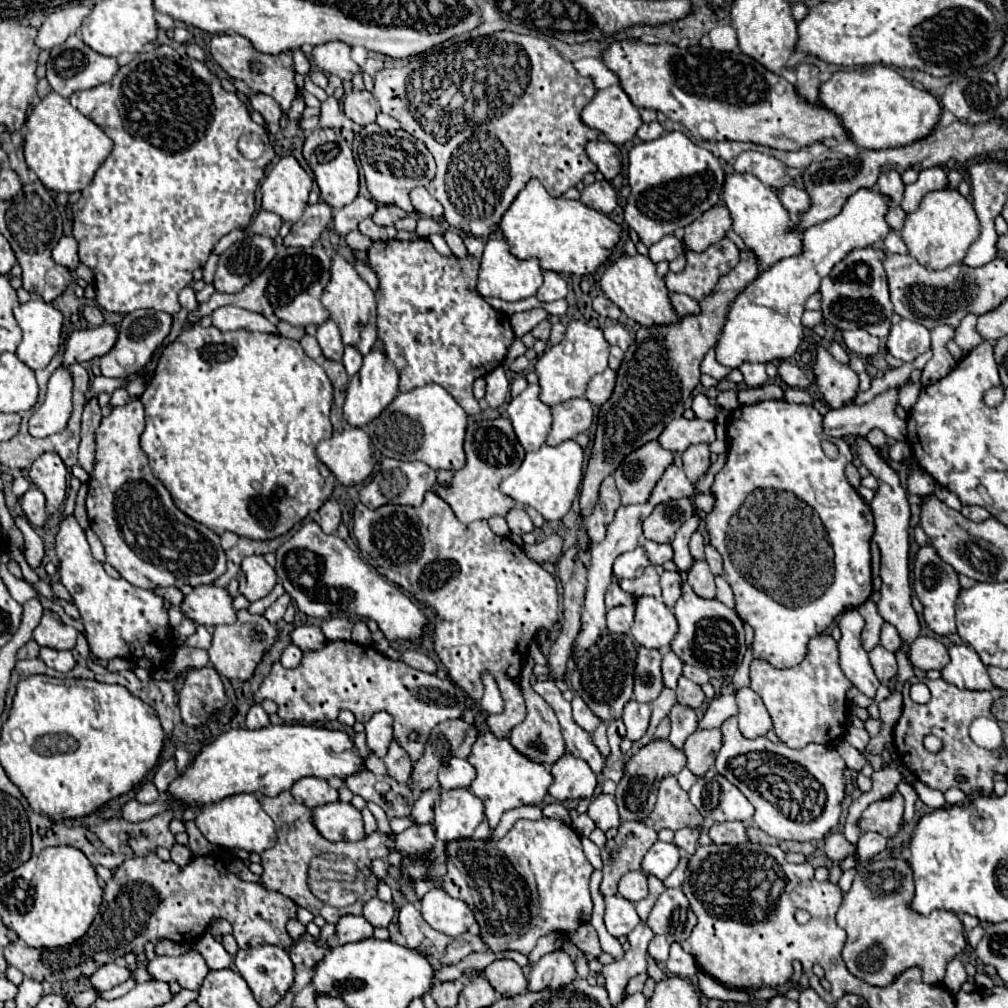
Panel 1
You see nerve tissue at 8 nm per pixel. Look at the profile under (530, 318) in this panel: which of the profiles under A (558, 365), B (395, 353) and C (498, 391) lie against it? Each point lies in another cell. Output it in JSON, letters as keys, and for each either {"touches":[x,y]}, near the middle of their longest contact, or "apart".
{"A":"apart","B":{"touches":[511,327]},"C":"apart"}

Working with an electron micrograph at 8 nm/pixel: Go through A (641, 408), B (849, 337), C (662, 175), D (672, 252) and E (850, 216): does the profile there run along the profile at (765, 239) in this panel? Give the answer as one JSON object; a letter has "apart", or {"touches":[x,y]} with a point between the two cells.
{"A":{"touches":[754,258]},"B":"apart","C":{"touches":[723,187]},"D":"apart","E":{"touches":[787,257]}}

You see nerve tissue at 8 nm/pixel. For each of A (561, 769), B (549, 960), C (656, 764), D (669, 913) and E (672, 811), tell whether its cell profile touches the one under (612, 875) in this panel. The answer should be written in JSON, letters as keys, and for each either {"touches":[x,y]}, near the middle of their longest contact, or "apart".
{"A":"apart","B":"apart","C":{"touches":[632,820]},"D":"apart","E":{"touches":[650,827]}}

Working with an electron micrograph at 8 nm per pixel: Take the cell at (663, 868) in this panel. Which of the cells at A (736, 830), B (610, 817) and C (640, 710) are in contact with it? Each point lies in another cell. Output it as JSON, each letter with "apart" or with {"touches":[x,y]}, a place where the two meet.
{"A":"apart","B":"apart","C":"apart"}

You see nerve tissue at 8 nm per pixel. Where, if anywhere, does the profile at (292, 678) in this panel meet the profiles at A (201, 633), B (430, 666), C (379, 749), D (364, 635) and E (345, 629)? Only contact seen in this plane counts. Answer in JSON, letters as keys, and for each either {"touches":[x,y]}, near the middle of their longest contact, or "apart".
{"A":"apart","B":{"touches":[415,668]},"C":{"touches":[389,713]},"D":{"touches":[359,643]},"E":{"touches":[339,639]}}

